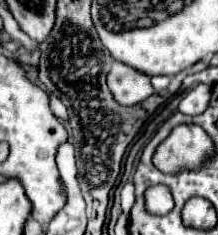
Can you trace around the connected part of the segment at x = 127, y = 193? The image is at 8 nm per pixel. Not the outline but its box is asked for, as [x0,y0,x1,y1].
[121,182,135,214]

